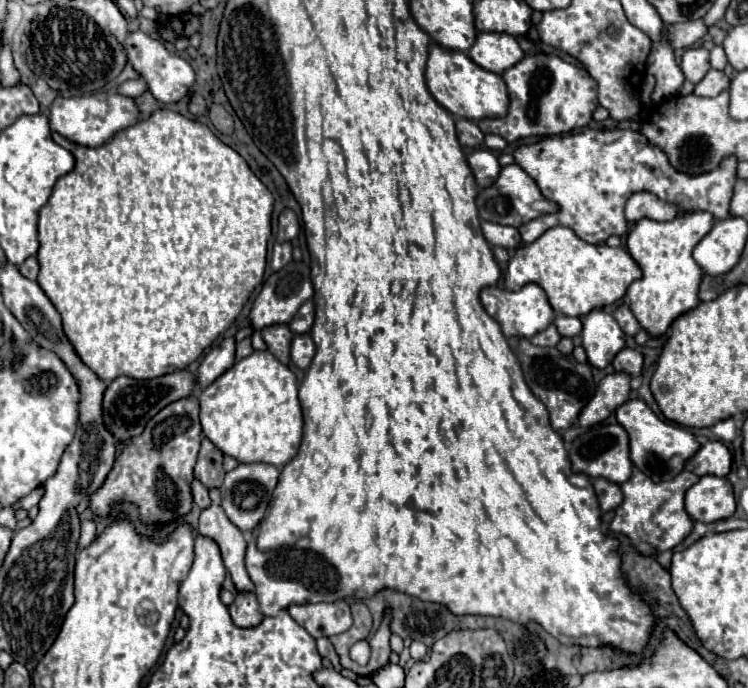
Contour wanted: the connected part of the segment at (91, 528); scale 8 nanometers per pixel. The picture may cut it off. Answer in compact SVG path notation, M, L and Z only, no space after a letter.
M90 519L90 521L84 521L82 523L82 531L80 531L80 539L78 539L78 551L82 551L84 547L88 547L96 537L96 523Z

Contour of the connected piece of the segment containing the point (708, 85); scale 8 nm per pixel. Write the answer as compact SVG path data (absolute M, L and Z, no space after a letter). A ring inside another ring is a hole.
M710 69L708 75L696 85L694 95L702 95L702 97L716 97L722 91L726 91L730 87L730 79L724 71L718 69Z

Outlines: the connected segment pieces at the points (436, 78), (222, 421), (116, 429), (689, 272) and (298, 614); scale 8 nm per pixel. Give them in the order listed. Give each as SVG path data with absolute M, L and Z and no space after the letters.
M432 45L426 65L426 85L432 97L456 117L480 121L486 117L504 117L508 111L508 87L504 79L478 67L462 51L446 51L440 45Z
M254 351L200 393L200 421L204 435L238 463L286 465L296 455L302 439L296 375L272 353Z
M176 371L176 373L162 375L162 377L148 379L148 381L118 377L106 387L106 393L104 393L104 405L102 405L104 423L114 433L116 441L126 443L134 435L140 435L146 423L150 421L150 417L154 417L162 407L166 407L174 399L182 399L190 395L192 389L194 389L194 377L188 371Z
M684 213L676 215L672 221L658 223L652 219L640 219L636 227L628 235L628 253L642 269L642 279L634 281L624 296L630 305L638 323L650 337L660 337L666 333L670 323L694 309L698 299L698 287L702 281L702 267L694 261L692 251L700 243L700 239L712 229L714 217L710 213Z
M340 599L334 603L306 603L306 605L290 605L290 617L302 625L314 639L332 637L344 633L352 627L350 605Z

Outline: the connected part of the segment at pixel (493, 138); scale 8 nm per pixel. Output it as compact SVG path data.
M494 134L485 135L484 146L492 151L503 151L507 142L500 136Z

